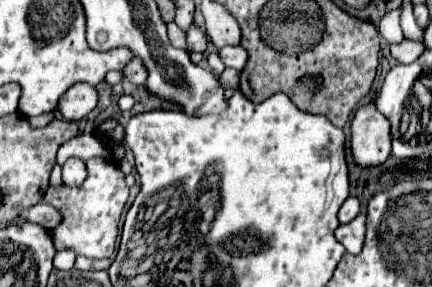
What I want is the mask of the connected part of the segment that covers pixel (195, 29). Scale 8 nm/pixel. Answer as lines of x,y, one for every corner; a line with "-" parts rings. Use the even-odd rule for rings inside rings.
191,23
189,31
187,31
187,45
189,45
189,51
199,51
199,53
203,53
209,45
207,33
201,31
197,23

